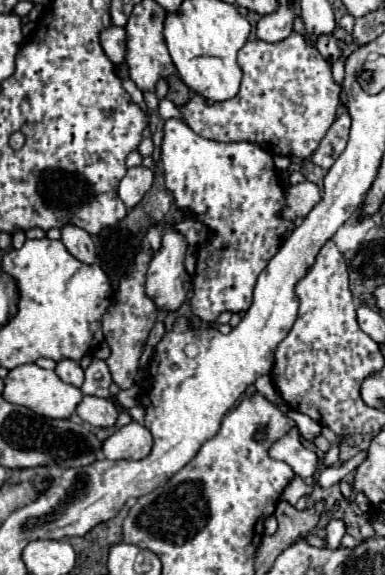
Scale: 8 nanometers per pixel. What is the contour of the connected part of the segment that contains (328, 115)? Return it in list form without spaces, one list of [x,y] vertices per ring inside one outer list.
[[[292,31],[278,43],[260,39],[248,41],[238,51],[242,83],[238,97],[208,105],[194,93],[188,103],[180,105],[184,121],[194,133],[212,141],[248,141],[266,149],[270,155],[298,157],[306,161],[330,129],[340,105],[340,85],[332,77],[332,63],[310,45],[304,33]]]

